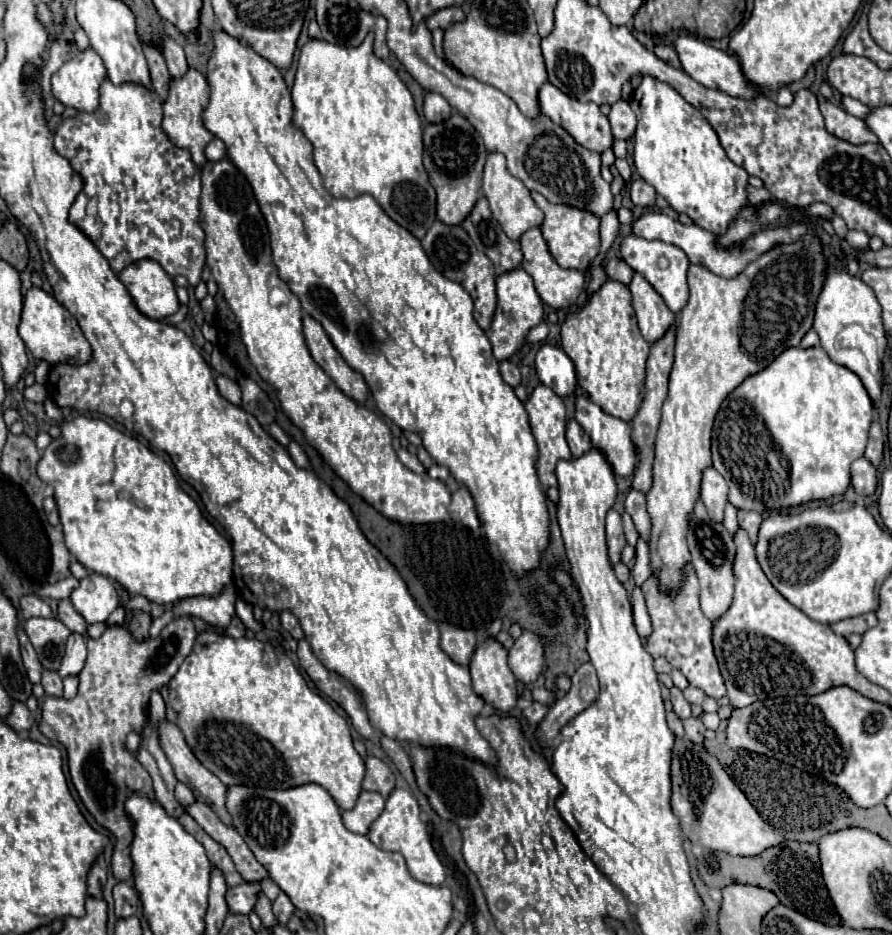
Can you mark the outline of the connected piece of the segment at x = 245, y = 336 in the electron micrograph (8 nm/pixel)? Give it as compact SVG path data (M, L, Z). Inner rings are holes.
M219 160L219 162L207 162L201 172L201 228L205 230L205 250L207 250L207 266L211 268L211 274L223 292L227 304L231 306L241 340L247 348L249 360L257 368L259 376L273 386L277 392L277 398L281 402L283 412L291 418L291 422L303 430L307 442L321 454L327 466L333 468L333 472L349 484L349 488L359 494L369 506L373 506L379 514L385 518L399 522L403 526L407 524L439 524L449 520L447 506L451 502L451 494L447 486L441 480L433 480L427 474L415 474L409 468L405 468L393 446L391 446L391 430L389 426L375 416L375 412L367 410L365 406L359 406L351 398L347 398L335 382L321 370L321 366L311 358L309 348L303 338L303 310L299 304L299 298L287 288L287 284L279 278L277 268L271 258L271 244L269 244L269 232L267 222L257 206L255 194L251 190L251 184L243 176L239 168L231 160Z

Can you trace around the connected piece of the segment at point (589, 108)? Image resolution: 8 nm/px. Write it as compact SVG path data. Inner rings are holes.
M545 84L539 92L539 104L541 104L541 112L545 116L549 116L555 124L563 126L579 144L583 144L587 150L593 152L603 152L607 148L611 148L613 144L613 134L611 134L611 126L607 116L601 114L599 106L595 102L579 102L575 98L569 98L567 94L563 94L559 88L555 88L553 84Z

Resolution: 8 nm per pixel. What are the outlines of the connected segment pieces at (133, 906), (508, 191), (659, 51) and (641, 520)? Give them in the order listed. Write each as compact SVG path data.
M119 882L113 886L113 898L115 898L115 914L119 918L127 918L131 914L137 914L139 910L139 896L133 886Z
M489 154L485 162L485 172L483 172L483 194L489 200L493 218L501 224L503 232L511 240L519 240L521 234L525 234L529 228L539 228L543 222L543 212L537 208L537 204L531 198L531 192L525 188L525 184L517 178L513 178L507 172L505 166L505 156L503 154Z
M655 46L653 48L653 52L661 58L661 60L665 60L667 64L671 64L673 68L681 68L681 62L679 62L679 56L677 56L677 52L673 50L673 48L667 48L667 46Z
M631 490L625 500L625 512L633 518L635 528L643 540L647 540L647 532L651 528L651 522L647 520L647 502L645 494L639 490Z

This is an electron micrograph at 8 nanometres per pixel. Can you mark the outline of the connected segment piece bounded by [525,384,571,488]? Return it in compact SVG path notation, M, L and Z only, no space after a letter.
M539 384L529 400L525 402L525 410L529 414L529 426L531 426L531 432L537 440L537 448L539 448L539 460L537 460L537 474L539 474L539 480L543 484L543 488L549 488L549 486L557 486L557 478L555 478L555 464L559 460L569 460L571 458L571 452L569 452L569 446L567 446L567 440L565 440L565 404L559 396L555 396L555 392L543 384Z

